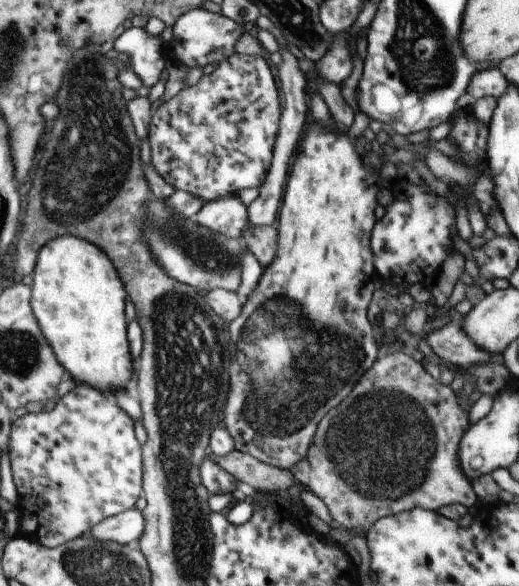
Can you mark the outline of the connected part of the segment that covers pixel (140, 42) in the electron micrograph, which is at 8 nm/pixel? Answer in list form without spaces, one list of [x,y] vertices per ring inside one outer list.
[[[132,26],[115,35],[114,49],[129,55],[133,71],[145,87],[153,87],[161,79],[168,61],[162,53],[161,36],[149,35],[145,28]]]

